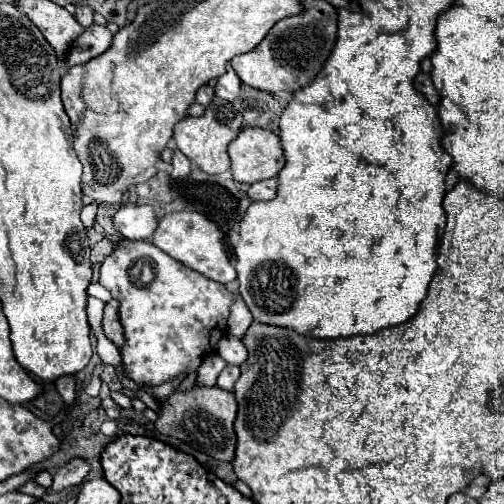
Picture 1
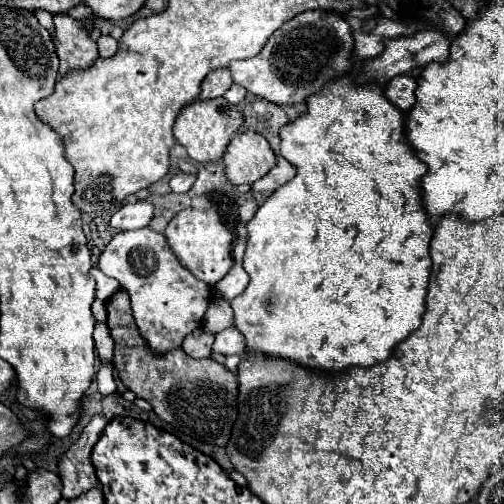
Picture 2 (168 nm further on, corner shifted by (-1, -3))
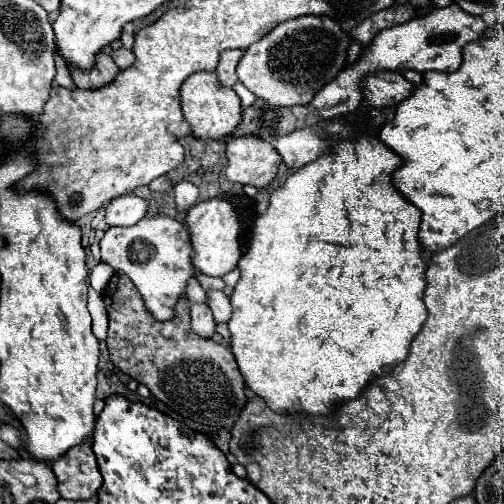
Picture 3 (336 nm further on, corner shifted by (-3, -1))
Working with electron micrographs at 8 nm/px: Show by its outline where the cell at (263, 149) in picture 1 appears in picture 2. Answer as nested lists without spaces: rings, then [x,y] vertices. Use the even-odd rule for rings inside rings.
[[[247,131],[247,133],[237,133],[231,139],[223,155],[223,165],[227,181],[231,185],[241,185],[241,183],[251,185],[277,165],[277,155],[273,153],[273,149],[269,147],[267,139],[261,133]]]

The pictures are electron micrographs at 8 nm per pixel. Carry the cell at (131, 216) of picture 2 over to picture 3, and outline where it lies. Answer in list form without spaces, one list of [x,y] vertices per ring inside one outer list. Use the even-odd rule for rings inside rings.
[[[121,195],[115,197],[107,209],[105,209],[105,221],[107,225],[115,227],[131,227],[139,219],[143,219],[147,213],[147,201],[137,195]]]

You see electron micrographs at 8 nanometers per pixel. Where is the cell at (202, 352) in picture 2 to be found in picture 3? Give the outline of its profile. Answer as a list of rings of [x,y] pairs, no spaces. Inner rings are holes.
[[[193,303],[191,305],[191,327],[201,337],[211,337],[215,333],[213,313],[209,313],[209,305]]]

